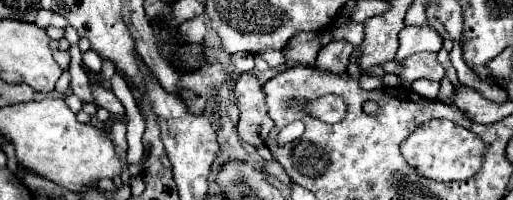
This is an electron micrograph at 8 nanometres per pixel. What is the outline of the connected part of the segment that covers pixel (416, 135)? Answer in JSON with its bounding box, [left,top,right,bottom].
[401,119,485,182]

